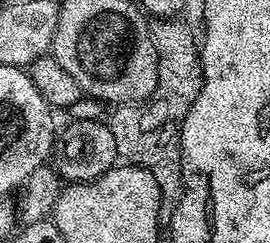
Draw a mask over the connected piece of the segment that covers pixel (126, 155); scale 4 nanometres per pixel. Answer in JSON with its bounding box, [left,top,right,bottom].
[107,18,204,218]

